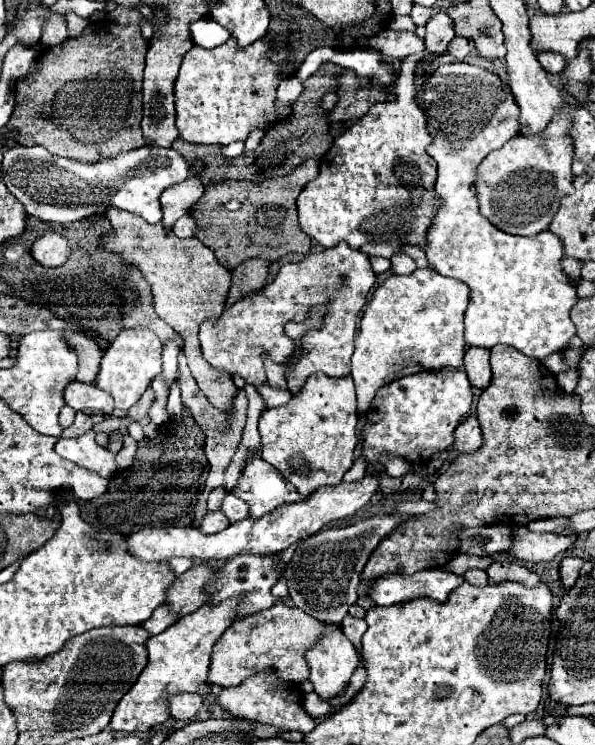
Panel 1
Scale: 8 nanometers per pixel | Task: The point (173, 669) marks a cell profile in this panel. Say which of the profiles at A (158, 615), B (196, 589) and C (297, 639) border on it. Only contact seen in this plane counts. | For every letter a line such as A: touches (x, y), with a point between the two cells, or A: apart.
A: touches (164, 630)
B: touches (191, 612)
C: touches (211, 654)

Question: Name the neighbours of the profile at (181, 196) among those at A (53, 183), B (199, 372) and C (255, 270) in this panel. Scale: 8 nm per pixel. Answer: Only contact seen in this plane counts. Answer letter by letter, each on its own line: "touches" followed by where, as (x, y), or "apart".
A: touches (162, 192)
B: touches (166, 225)
C: apart

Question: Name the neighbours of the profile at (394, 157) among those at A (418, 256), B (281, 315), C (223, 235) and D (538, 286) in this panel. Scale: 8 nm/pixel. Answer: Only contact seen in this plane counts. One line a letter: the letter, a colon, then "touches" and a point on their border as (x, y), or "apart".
A: touches (410, 245)
B: touches (350, 246)
C: touches (296, 203)
D: touches (436, 166)

